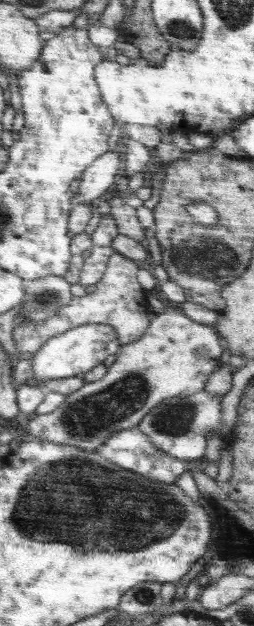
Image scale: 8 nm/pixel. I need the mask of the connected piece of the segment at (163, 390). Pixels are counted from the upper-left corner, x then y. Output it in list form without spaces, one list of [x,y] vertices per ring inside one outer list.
[[[167,306],[162,313],[156,315],[145,335],[132,344],[122,345],[118,357],[102,379],[88,383],[86,382],[78,391],[66,396],[64,403],[60,404],[51,413],[38,414],[29,419],[23,426],[24,433],[30,433],[32,437],[56,444],[70,445],[78,449],[86,449],[96,452],[111,439],[112,435],[124,429],[132,429],[139,421],[151,411],[158,407],[164,400],[172,397],[194,396],[202,392],[210,373],[220,365],[218,357],[222,355],[222,347],[218,343],[218,335],[214,327],[202,325],[192,321],[187,315],[176,307]]]

